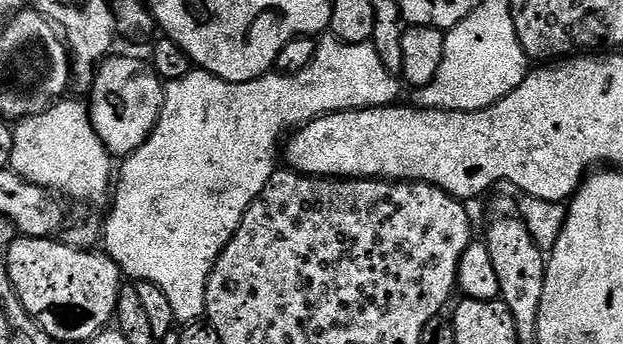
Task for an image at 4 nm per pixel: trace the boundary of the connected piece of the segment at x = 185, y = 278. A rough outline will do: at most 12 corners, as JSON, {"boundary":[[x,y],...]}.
{"boundary":[[374,44],[166,81],[101,244],[206,313],[213,266],[318,116],[398,101]]}

